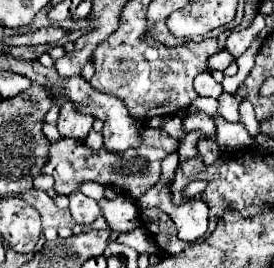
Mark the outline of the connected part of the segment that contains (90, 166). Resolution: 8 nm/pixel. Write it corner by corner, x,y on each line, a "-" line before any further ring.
141,128
141,144
137,148
129,148
123,152
109,152
105,148
95,154
85,142
75,138
63,138
53,142
49,148
49,164
43,174
51,174
55,178
57,194
73,194
81,188
83,182
99,182
103,186
115,186
119,192
131,194
133,200
139,200
151,186
161,178
161,162
165,156
177,152
179,140
171,138
161,128

